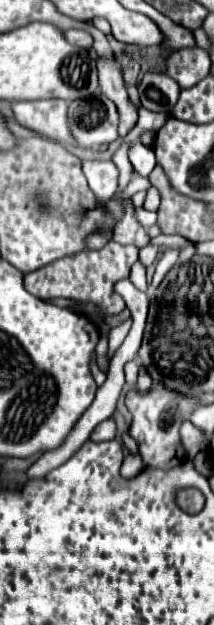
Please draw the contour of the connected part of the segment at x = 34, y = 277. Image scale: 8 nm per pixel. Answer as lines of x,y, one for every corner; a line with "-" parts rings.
114,241
106,243
98,251
86,251
86,253
74,253
74,257
62,257
62,261
54,261
54,265
44,265
42,269
30,271
24,275
26,291
40,299
74,299
80,303
92,303
98,309
98,315
88,313
88,317
100,325
106,317
118,315
126,305
120,295
114,293
114,283
130,275
130,267
138,261
138,249
128,245
118,245

